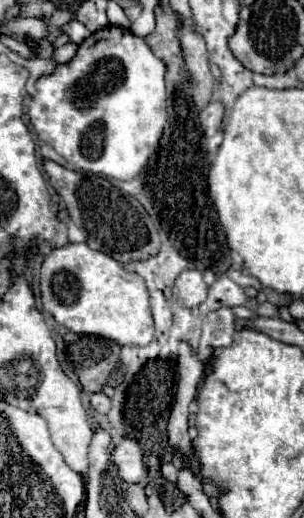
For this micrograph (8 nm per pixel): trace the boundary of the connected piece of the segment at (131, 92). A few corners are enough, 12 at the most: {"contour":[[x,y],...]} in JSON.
{"contour":[[107,25],[37,79],[29,121],[129,181],[167,121],[163,61]]}

